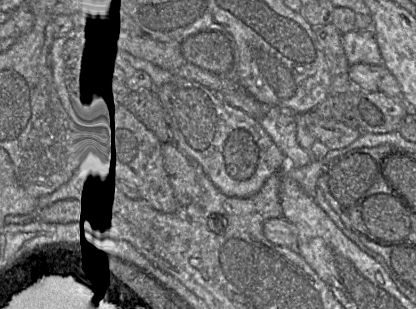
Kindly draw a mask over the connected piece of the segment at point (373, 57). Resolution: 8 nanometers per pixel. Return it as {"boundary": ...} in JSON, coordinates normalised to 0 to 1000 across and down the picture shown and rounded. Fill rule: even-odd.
{"boundary":[[[841,100],[822,113],[822,142],[841,214],[877,204],[911,210],[918,184],[897,100]]]}

